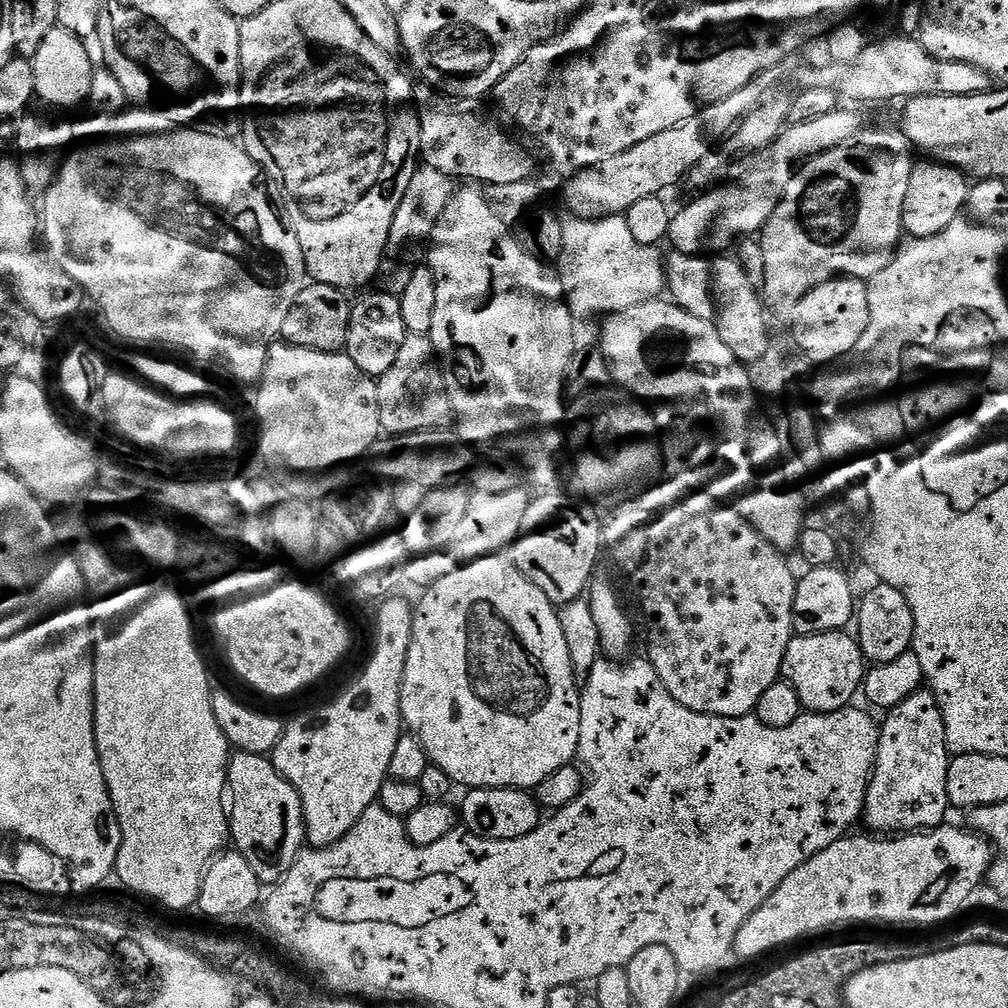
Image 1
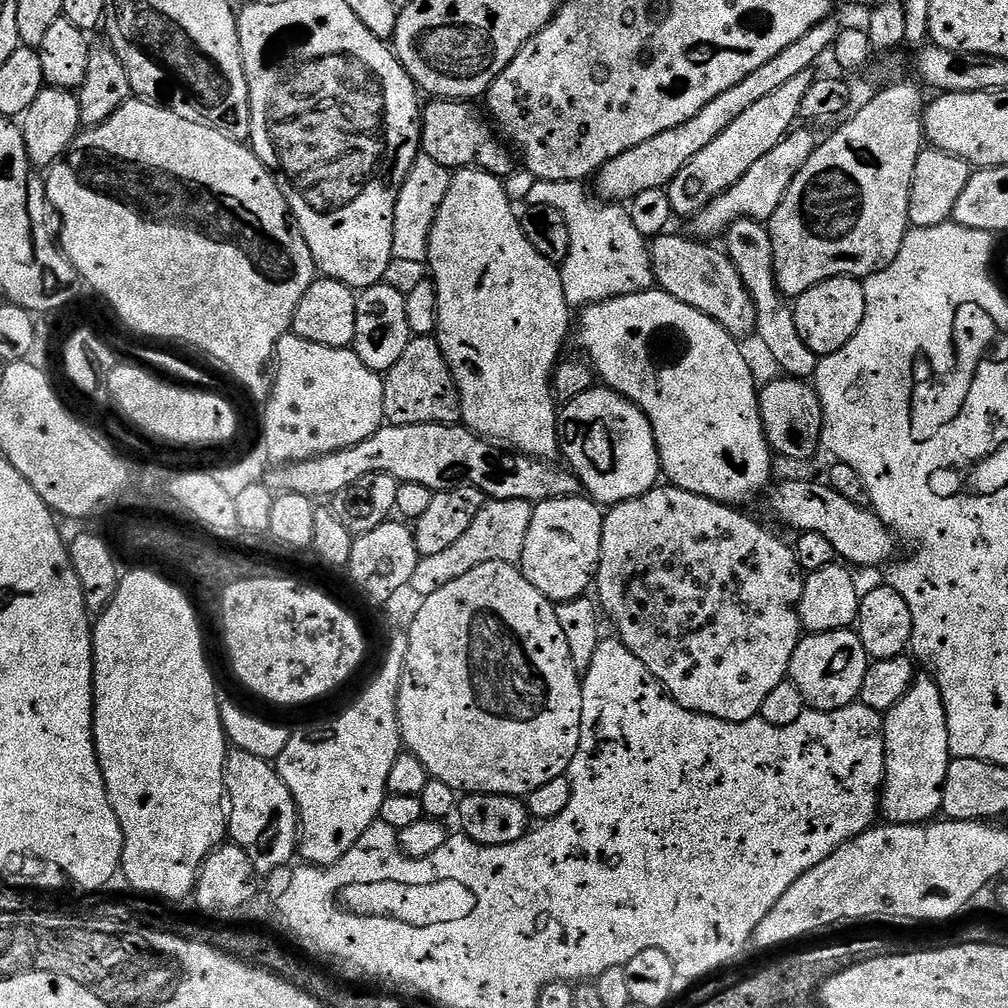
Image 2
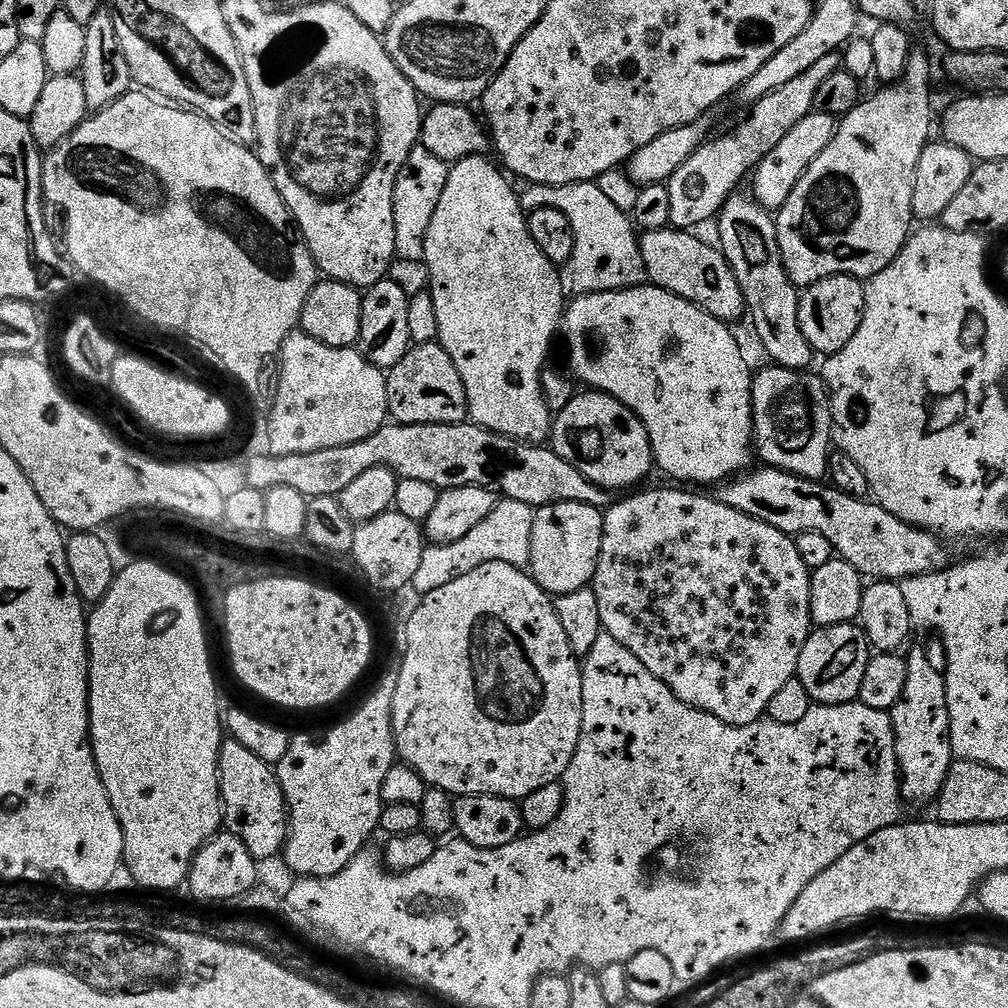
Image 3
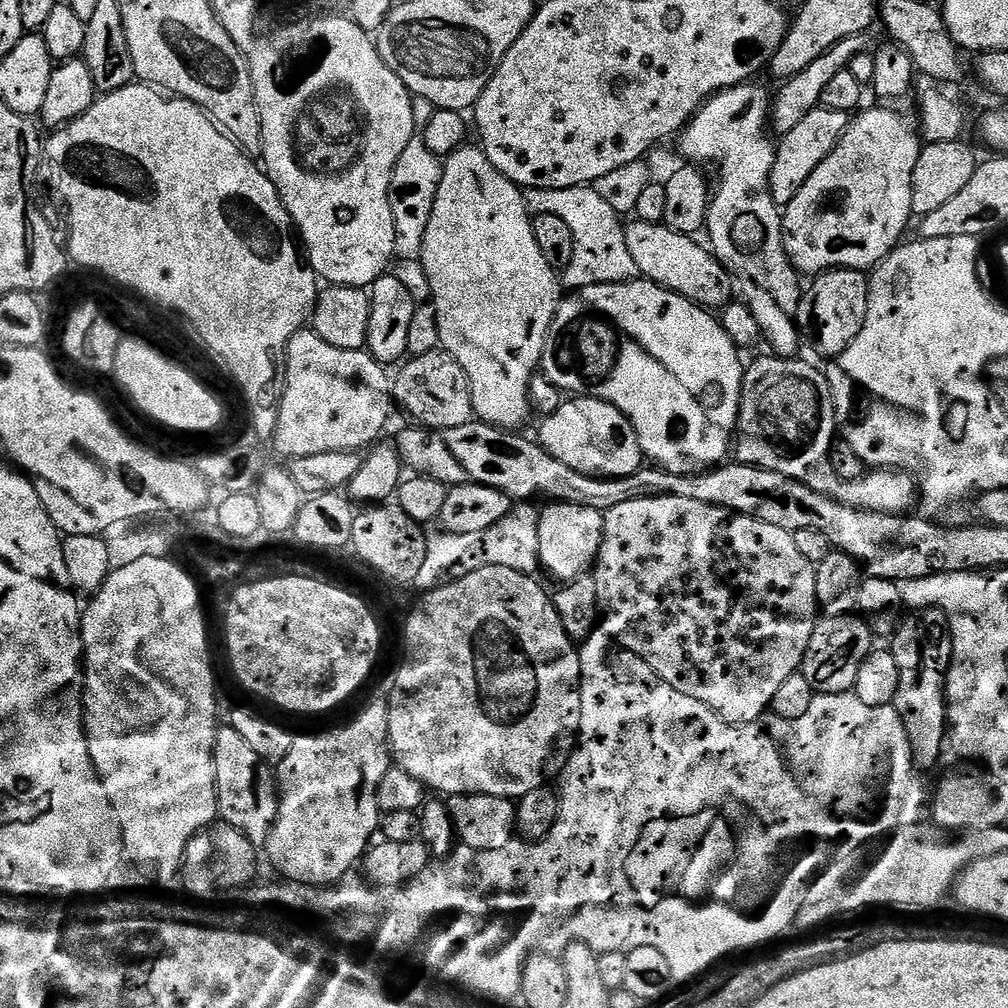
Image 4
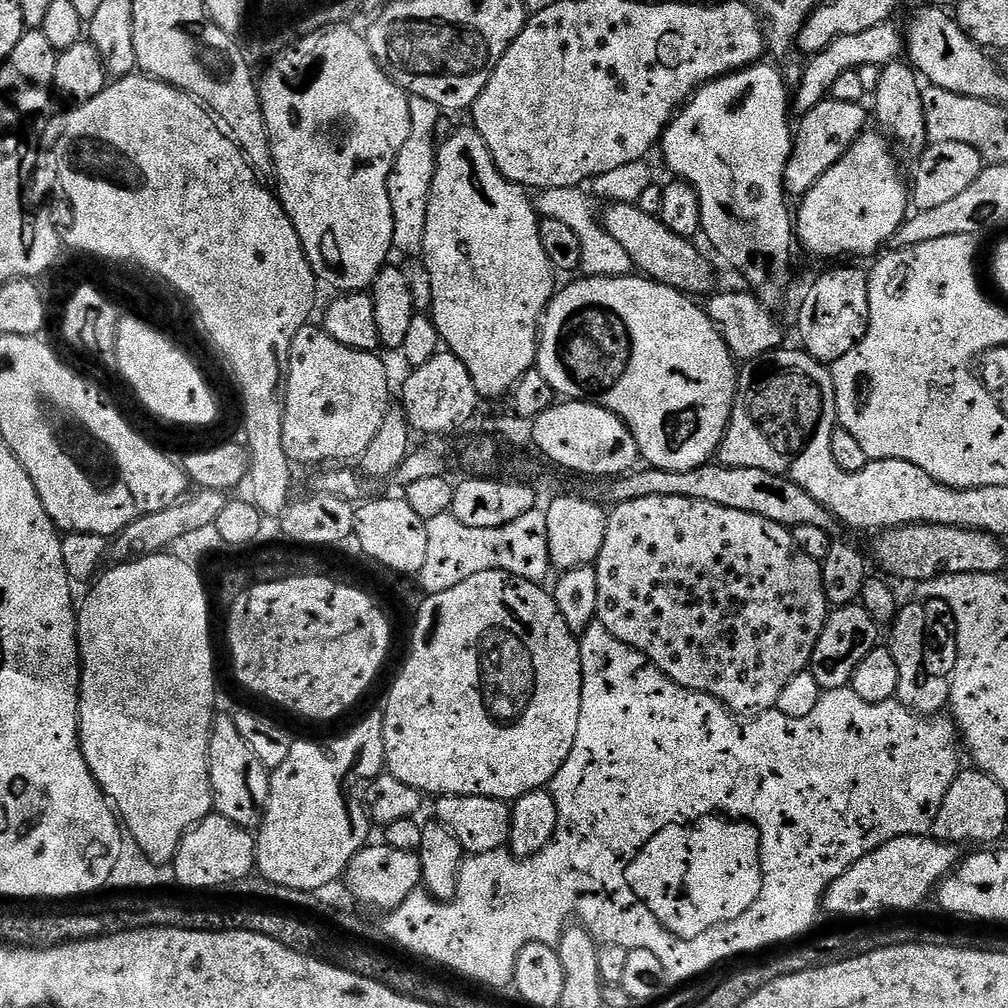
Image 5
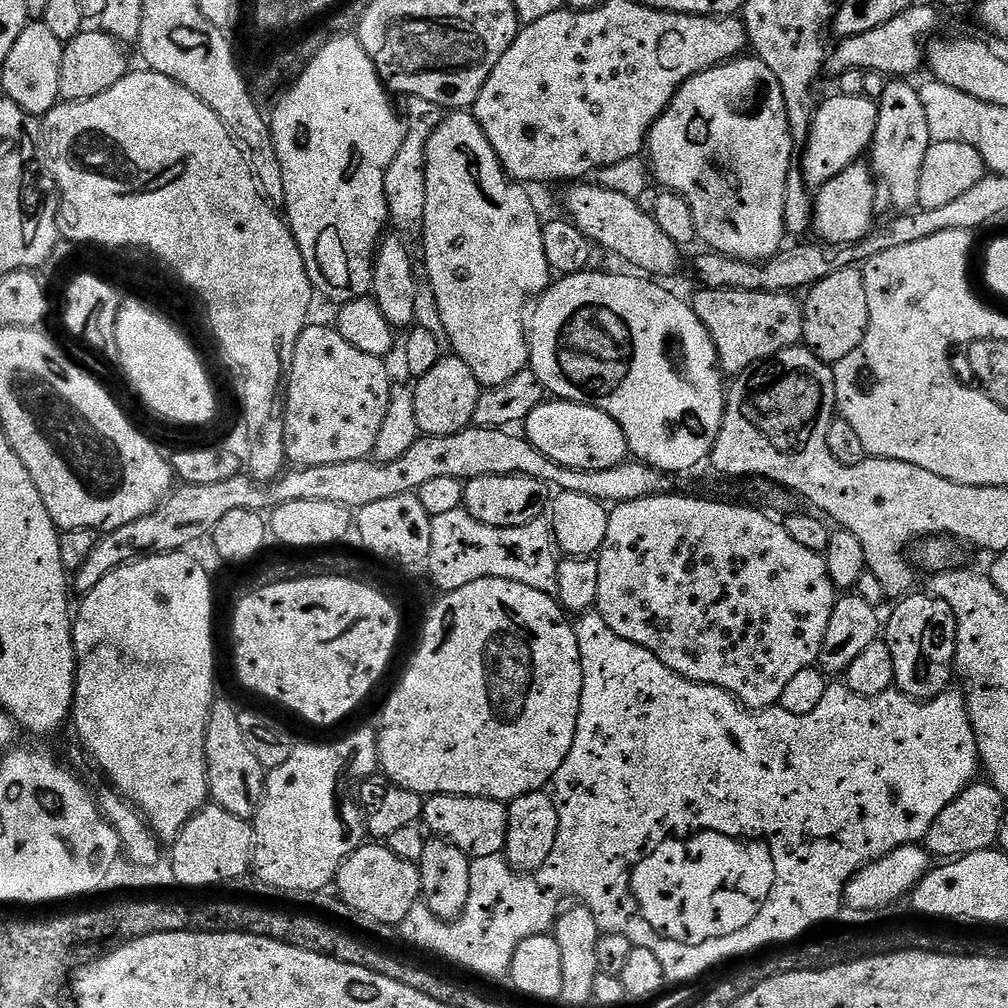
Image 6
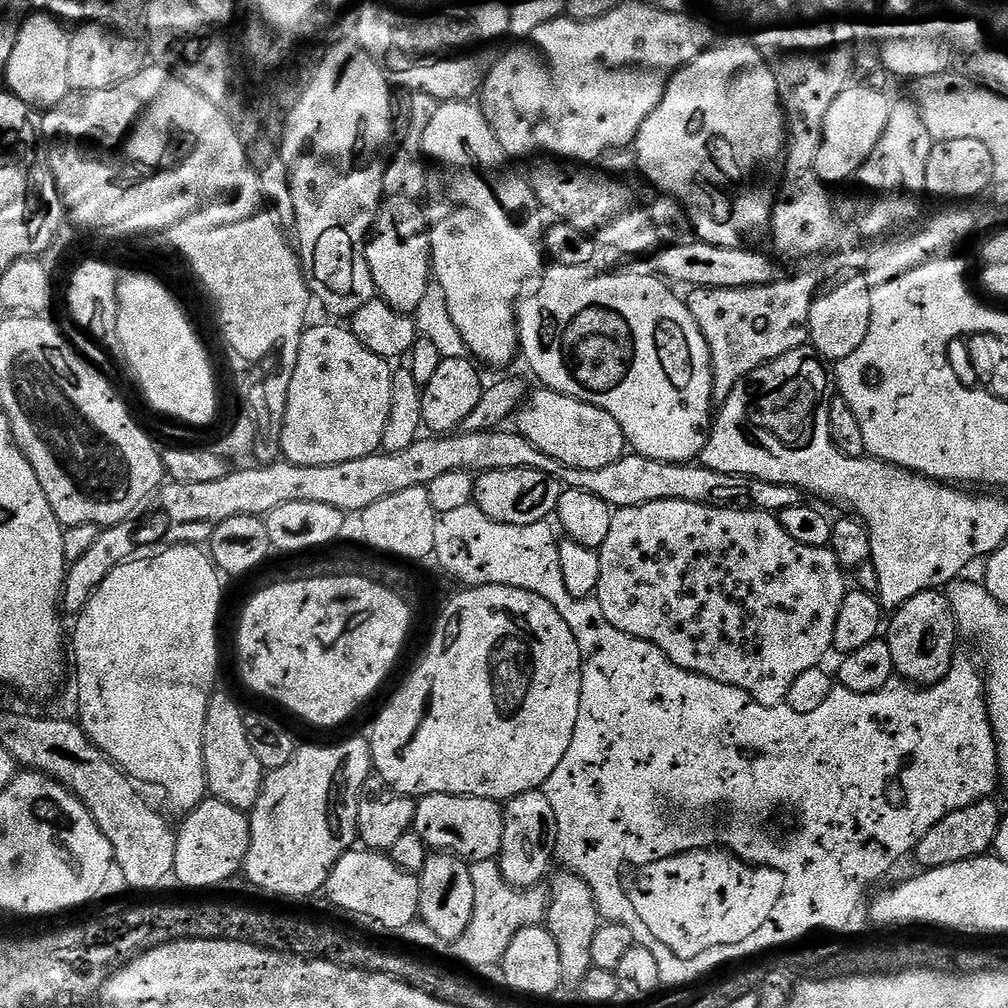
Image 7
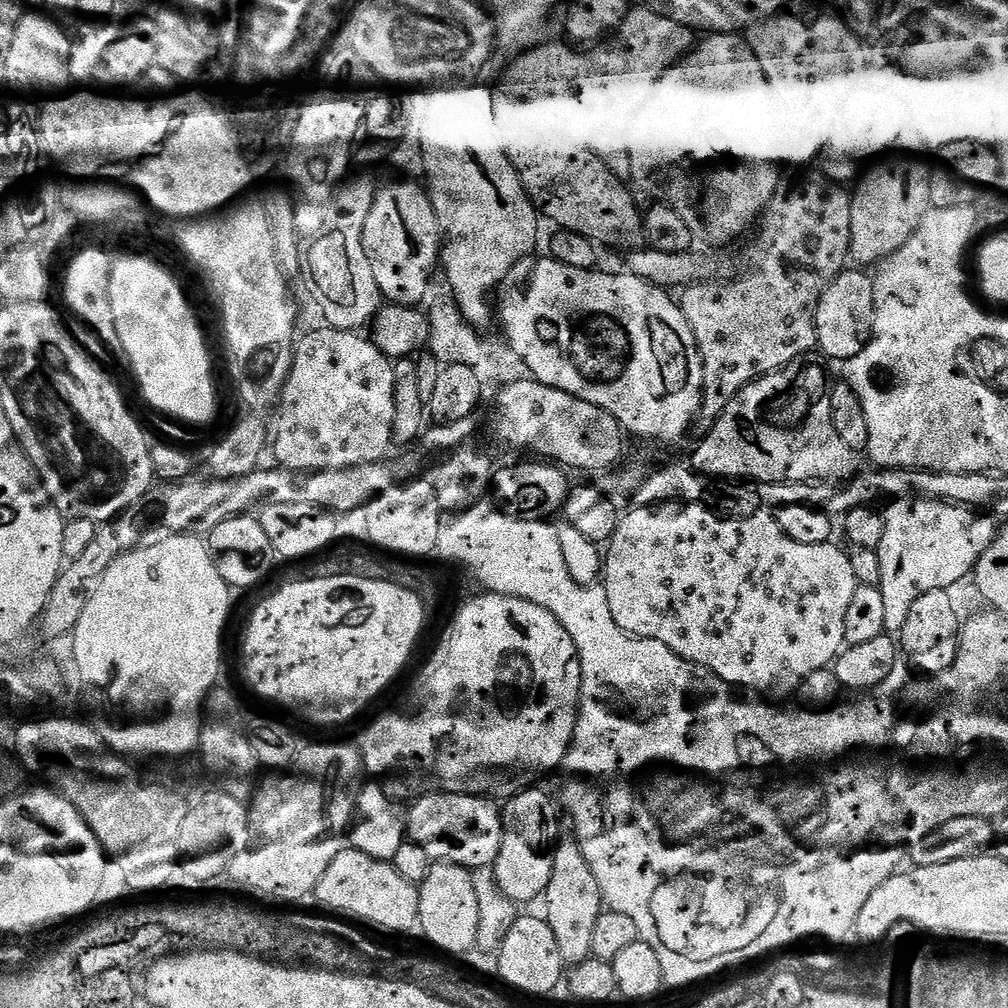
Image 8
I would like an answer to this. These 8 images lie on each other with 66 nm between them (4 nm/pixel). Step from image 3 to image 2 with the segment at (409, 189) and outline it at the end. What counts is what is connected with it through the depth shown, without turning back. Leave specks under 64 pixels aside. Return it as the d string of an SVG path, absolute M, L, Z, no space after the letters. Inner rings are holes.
M423 152L412 163L406 179L400 184L399 196L394 208L394 226L391 234L393 259L404 262L425 263L428 257L429 234L436 220L442 198L449 189L451 171L434 162Z

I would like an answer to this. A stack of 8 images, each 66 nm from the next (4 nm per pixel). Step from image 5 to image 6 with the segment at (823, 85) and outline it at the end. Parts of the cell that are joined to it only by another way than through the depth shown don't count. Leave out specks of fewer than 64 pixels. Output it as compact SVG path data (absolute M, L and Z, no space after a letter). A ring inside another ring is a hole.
M913 3L911 8L886 22L886 26L877 26L875 30L866 30L866 34L845 37L839 41L838 48L827 57L827 73L839 76L846 70L862 69L881 72L887 78L912 78L924 64L925 38L931 37L939 24L940 16L930 5Z

